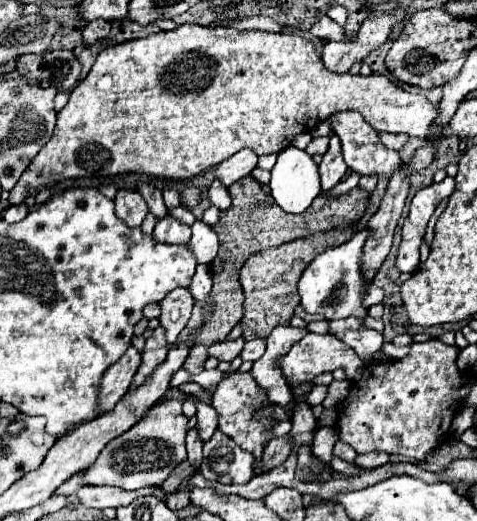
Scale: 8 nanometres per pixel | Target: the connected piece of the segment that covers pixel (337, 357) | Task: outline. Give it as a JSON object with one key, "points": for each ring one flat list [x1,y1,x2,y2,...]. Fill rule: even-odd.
{"points":[[306,333,306,337,298,341,290,349,290,353,278,361,278,365,284,371,284,377,292,379,294,387,302,383,310,383,316,375,324,372,332,373,336,369,344,369,348,379,356,381,356,377,360,375,360,363,364,365,364,361,360,361,360,357,350,347,346,347,342,341,338,341,334,335,318,335,318,333]]}

